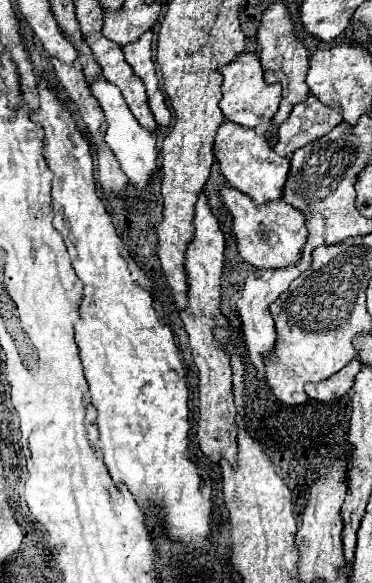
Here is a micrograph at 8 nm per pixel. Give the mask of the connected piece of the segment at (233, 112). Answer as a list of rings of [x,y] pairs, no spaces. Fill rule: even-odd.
[[[242,52],[234,62],[226,64],[224,70],[220,70],[220,72],[224,76],[222,100],[220,100],[220,108],[222,108],[224,116],[230,122],[236,122],[236,124],[242,124],[248,128],[268,124],[280,106],[282,90],[280,90],[280,84],[266,82],[264,68],[260,64],[258,54],[256,52]]]

